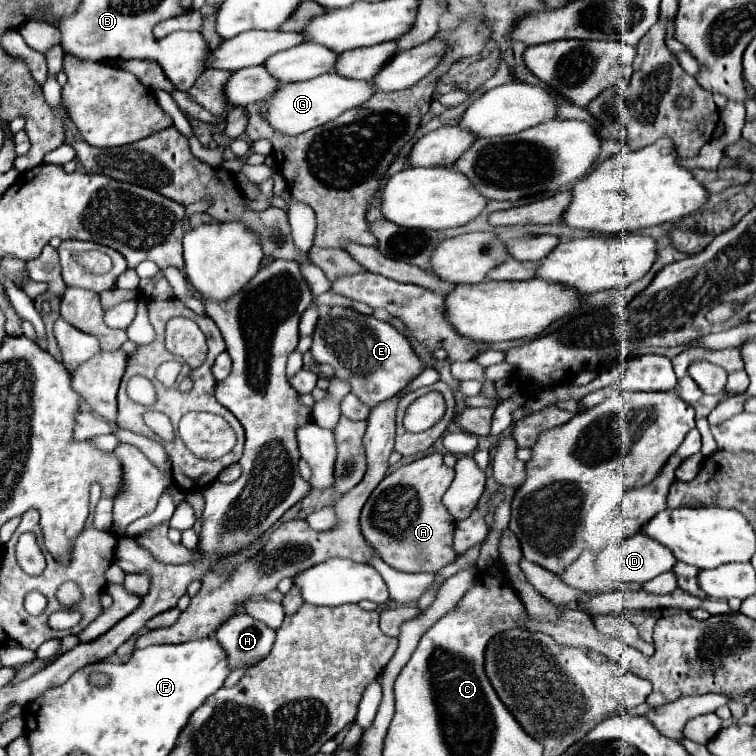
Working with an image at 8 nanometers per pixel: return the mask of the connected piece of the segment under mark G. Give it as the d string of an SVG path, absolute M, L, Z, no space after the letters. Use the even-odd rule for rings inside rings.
M328 72L328 74L322 74L314 80L282 84L274 92L274 96L268 100L270 108L268 108L266 120L278 132L296 136L296 134L302 134L310 128L322 126L328 120L334 120L336 116L340 116L342 112L346 112L350 108L364 106L374 94L376 94L376 90L372 88L370 80L352 80L352 78L344 78L336 72Z

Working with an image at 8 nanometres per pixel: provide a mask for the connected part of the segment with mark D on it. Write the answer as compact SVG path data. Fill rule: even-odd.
M634 534L632 538L624 538L616 548L606 548L596 556L596 570L606 580L620 582L648 582L662 572L670 572L676 566L676 556L672 556L670 548L664 548L660 542L650 540L650 536Z

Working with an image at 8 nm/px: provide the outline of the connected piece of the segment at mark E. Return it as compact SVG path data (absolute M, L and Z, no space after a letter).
M334 306L322 312L312 338L312 358L318 364L330 364L336 370L336 376L348 380L352 392L370 408L404 390L422 372L424 366L410 348L408 338L392 324L360 314L352 308Z

